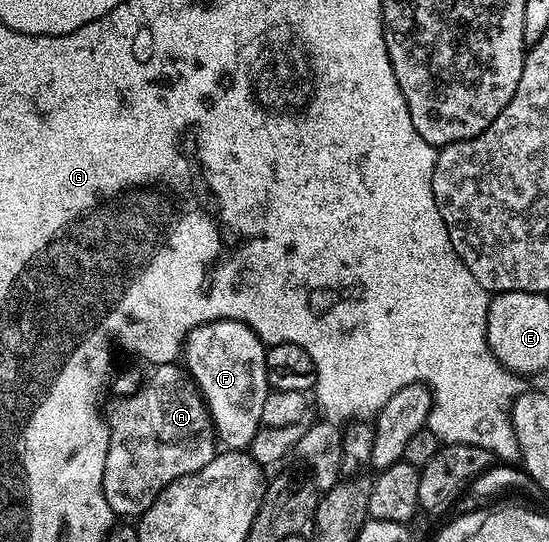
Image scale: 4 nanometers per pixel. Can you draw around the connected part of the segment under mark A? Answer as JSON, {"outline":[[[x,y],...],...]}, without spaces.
{"outline":[[[178,362],[158,363],[146,373],[147,380],[131,395],[132,401],[140,403],[143,408],[138,411],[137,408],[131,407],[126,411],[125,408],[119,407],[109,415],[111,436],[109,453],[105,453],[103,492],[105,501],[109,501],[109,509],[113,509],[117,517],[143,515],[170,483],[189,473],[197,473],[197,469],[205,469],[205,465],[209,465],[209,461],[213,461],[217,454],[215,426],[210,412],[207,411],[207,403],[194,379]]]}

